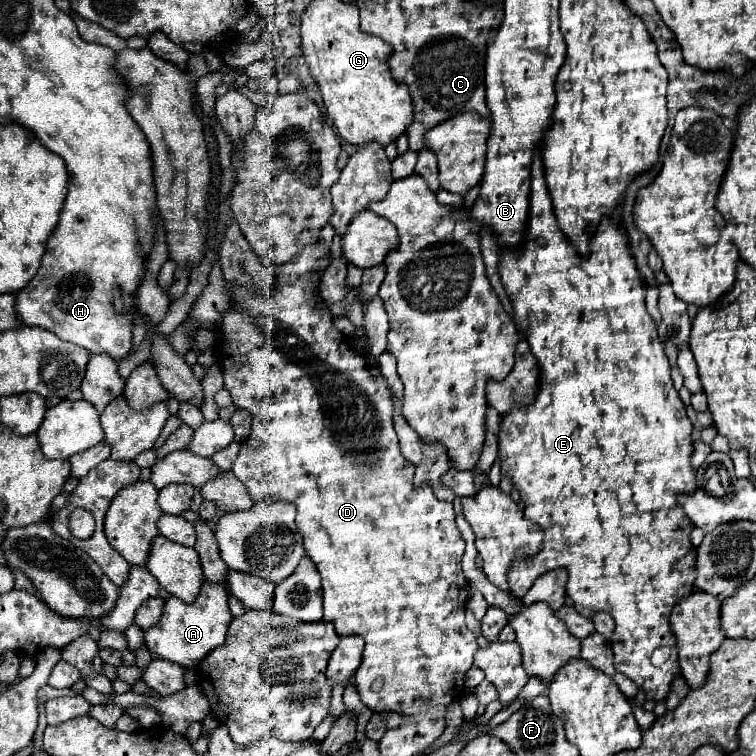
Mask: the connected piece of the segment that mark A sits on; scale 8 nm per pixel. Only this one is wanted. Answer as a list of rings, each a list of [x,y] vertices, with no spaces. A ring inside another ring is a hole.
[[[204,580],[198,598],[192,604],[186,604],[174,596],[166,600],[160,622],[152,630],[146,630],[146,646],[158,658],[176,662],[186,668],[196,668],[210,650],[224,644],[230,620],[232,614],[228,608],[228,592],[224,586],[212,586],[212,582]]]

